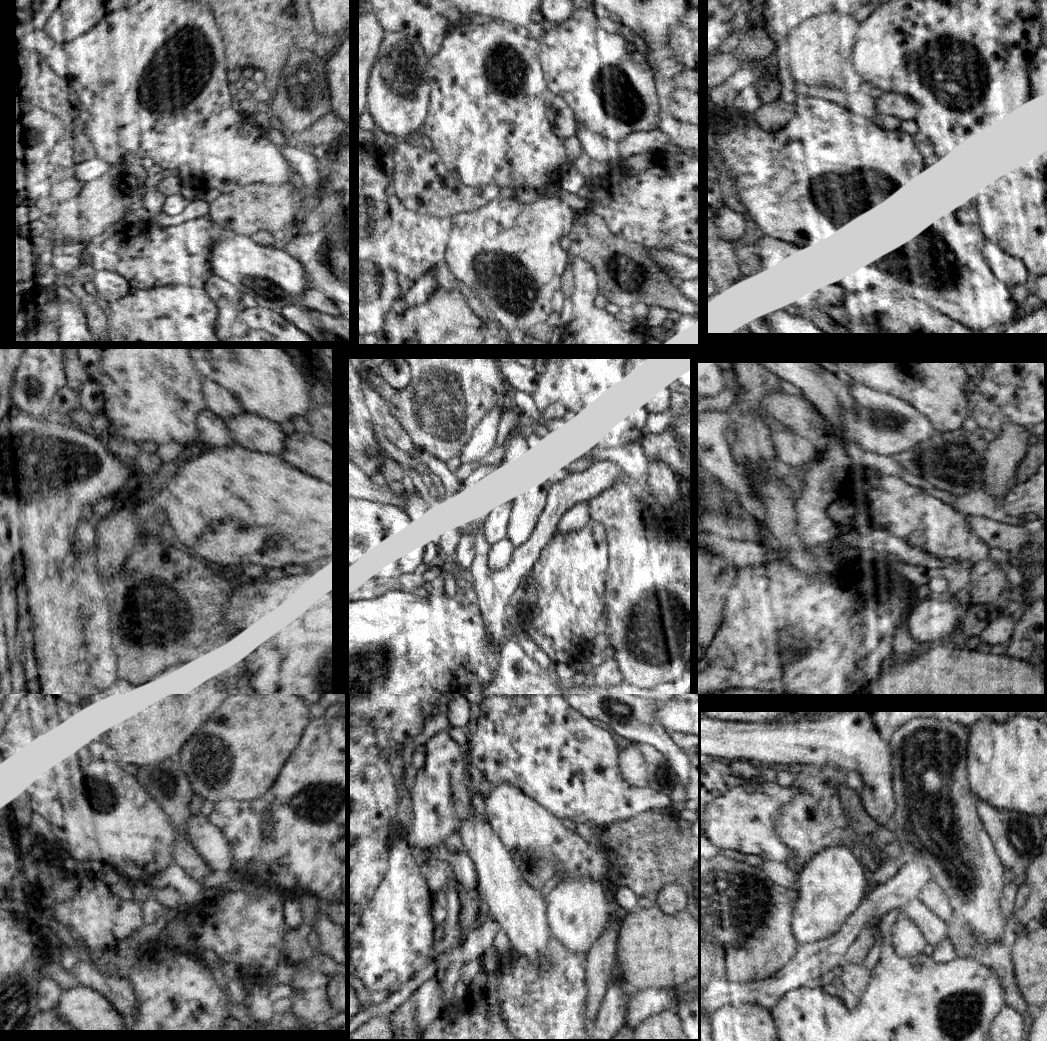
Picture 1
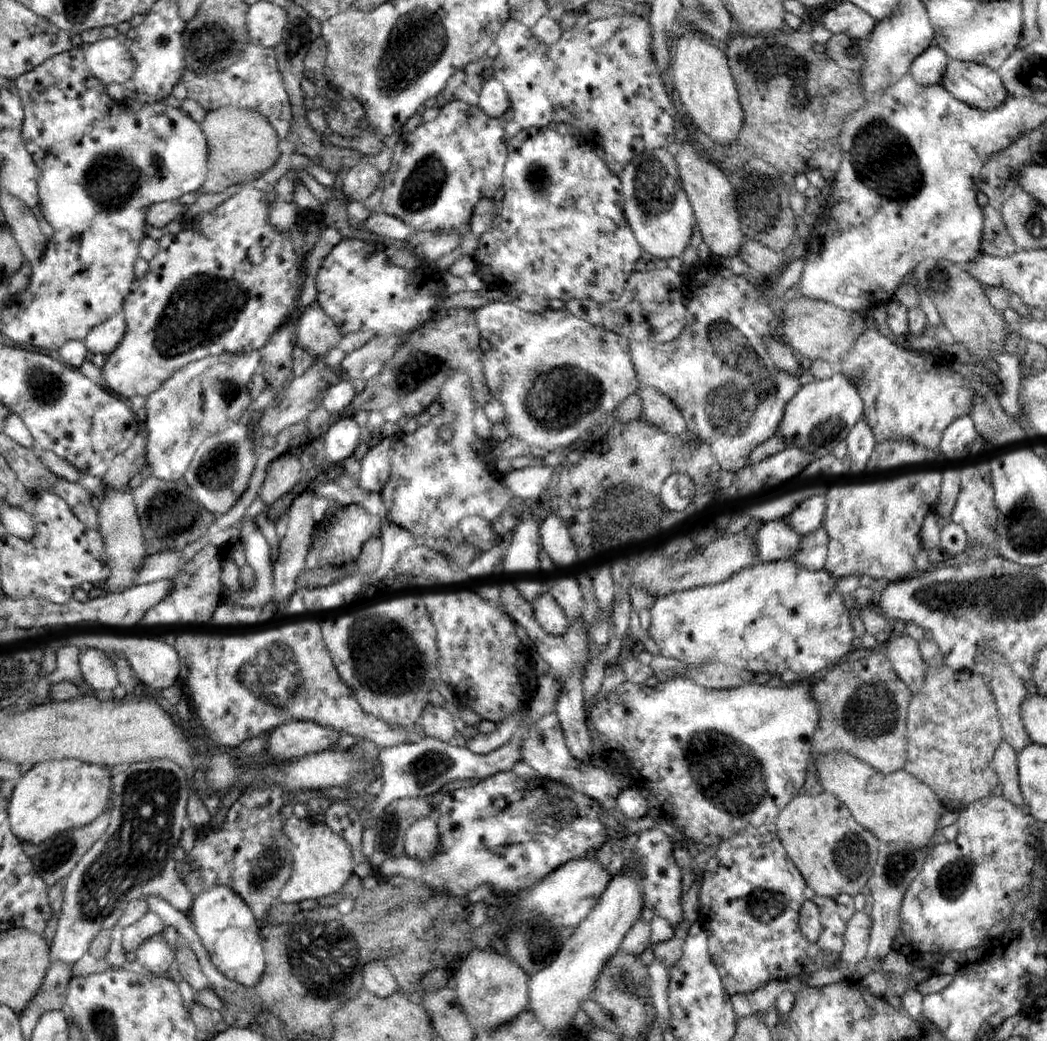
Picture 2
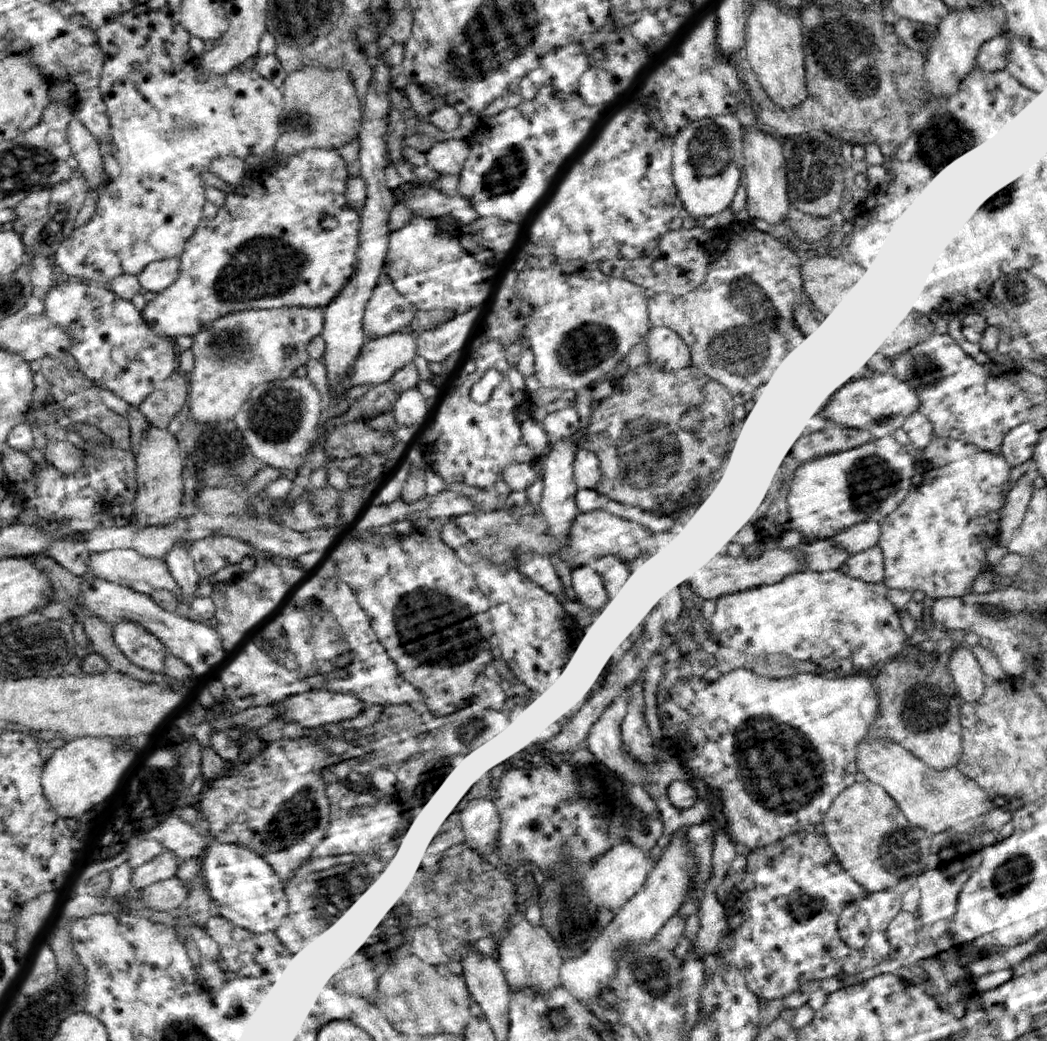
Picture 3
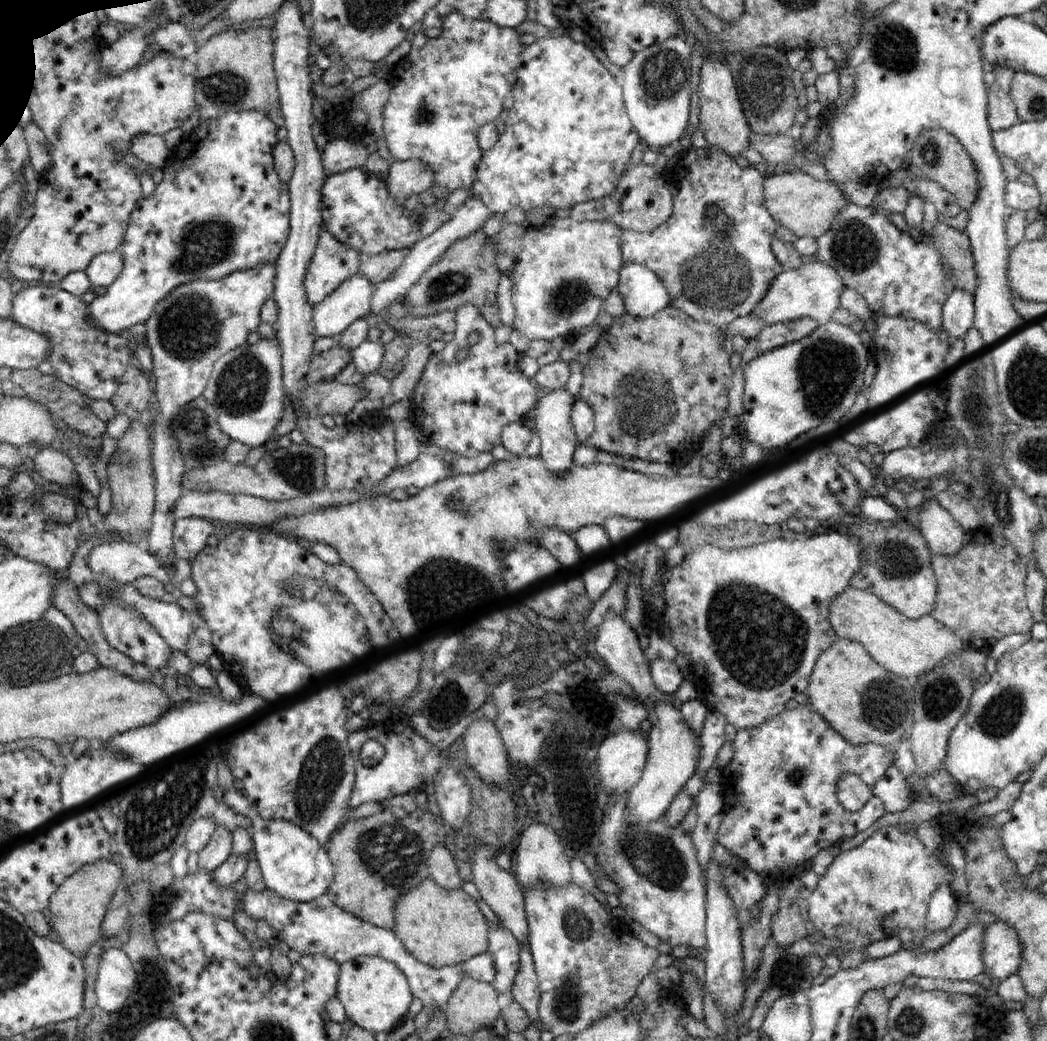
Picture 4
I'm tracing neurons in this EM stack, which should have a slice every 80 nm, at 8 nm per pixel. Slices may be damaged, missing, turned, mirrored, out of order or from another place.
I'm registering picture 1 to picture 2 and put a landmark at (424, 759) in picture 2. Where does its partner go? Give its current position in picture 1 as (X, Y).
(623, 704)

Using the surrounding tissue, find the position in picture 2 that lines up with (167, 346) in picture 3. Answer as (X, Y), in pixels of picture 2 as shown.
(119, 412)

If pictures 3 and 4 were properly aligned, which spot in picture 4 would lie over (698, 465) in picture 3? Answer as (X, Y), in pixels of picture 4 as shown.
(695, 410)

